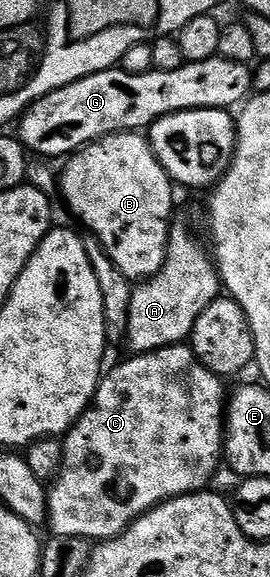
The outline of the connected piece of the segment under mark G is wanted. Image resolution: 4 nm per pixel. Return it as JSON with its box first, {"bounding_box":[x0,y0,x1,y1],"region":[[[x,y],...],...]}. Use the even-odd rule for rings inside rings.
{"bounding_box":[16,55,254,158],"region":[[[220,55],[208,58],[204,62],[188,62],[184,66],[180,66],[180,70],[168,70],[167,72],[156,72],[151,70],[144,74],[128,74],[127,72],[123,72],[121,67],[115,66],[113,68],[106,68],[103,72],[97,72],[91,76],[80,78],[76,82],[72,82],[60,90],[54,90],[52,94],[44,94],[44,98],[40,98],[36,103],[31,104],[30,107],[22,113],[16,124],[16,129],[18,128],[16,136],[17,139],[21,141],[23,147],[31,153],[34,151],[39,152],[42,156],[62,156],[61,158],[69,158],[73,156],[75,152],[79,152],[81,148],[85,148],[86,145],[94,143],[95,140],[102,140],[106,136],[115,136],[117,132],[138,132],[139,130],[149,129],[150,125],[155,124],[159,118],[162,116],[171,116],[173,112],[191,112],[197,108],[233,109],[233,104],[235,104],[235,106],[241,105],[243,101],[251,95],[253,87],[254,73],[251,65],[225,60],[225,58]]]}

